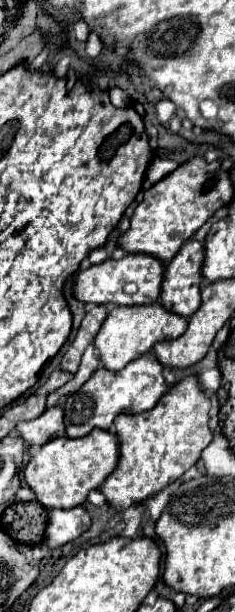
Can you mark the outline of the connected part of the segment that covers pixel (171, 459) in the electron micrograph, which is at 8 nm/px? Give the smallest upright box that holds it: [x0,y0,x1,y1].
[101,375,213,511]

